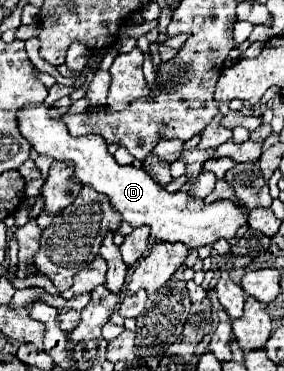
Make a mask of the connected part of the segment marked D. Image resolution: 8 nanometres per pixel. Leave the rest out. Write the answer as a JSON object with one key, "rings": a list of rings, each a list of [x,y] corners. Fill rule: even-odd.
{"rings":[[[44,103],[20,109],[20,133],[40,155],[48,155],[64,163],[74,163],[72,179],[76,183],[92,187],[94,191],[106,195],[110,199],[110,205],[122,215],[124,221],[128,221],[132,227],[148,225],[150,235],[160,241],[180,241],[188,247],[212,245],[218,239],[232,239],[236,231],[248,221],[248,211],[228,199],[204,203],[202,199],[192,199],[182,191],[168,193],[144,169],[118,165],[110,155],[104,137],[72,137],[62,121],[52,121],[52,117],[48,117],[48,105]]]}

